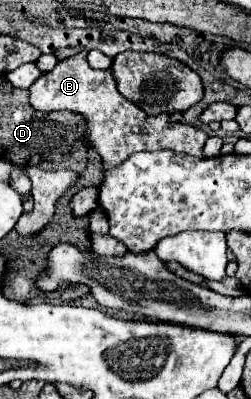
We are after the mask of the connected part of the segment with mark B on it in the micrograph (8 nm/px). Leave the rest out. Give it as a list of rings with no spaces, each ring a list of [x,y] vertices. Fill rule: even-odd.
[[[86,50],[62,60],[54,70],[42,74],[30,88],[30,106],[34,110],[70,110],[86,120],[86,142],[100,154],[104,170],[110,170],[124,162],[134,152],[142,150],[172,150],[190,156],[202,156],[208,136],[182,122],[174,122],[170,116],[148,116],[142,108],[126,100],[116,90],[112,70],[94,70],[86,62]]]

